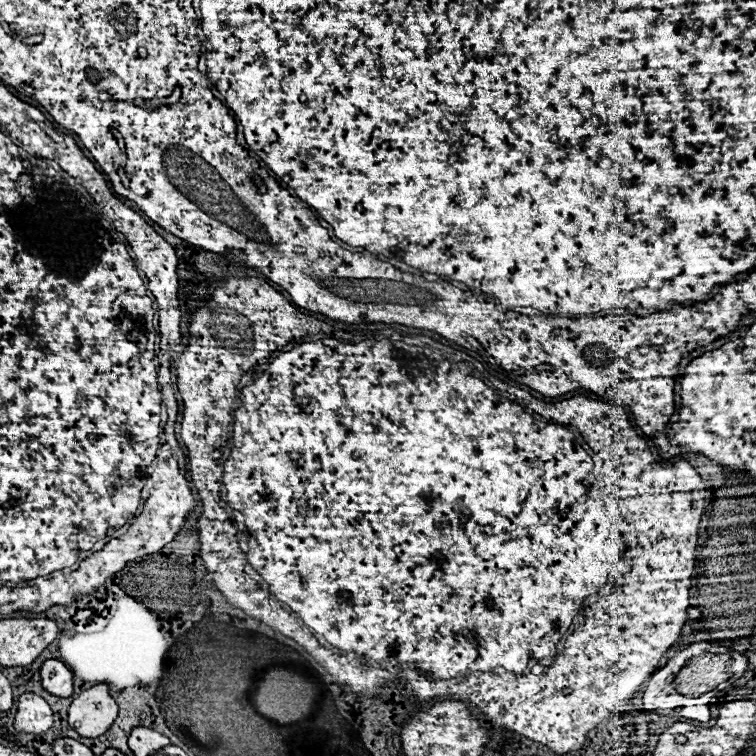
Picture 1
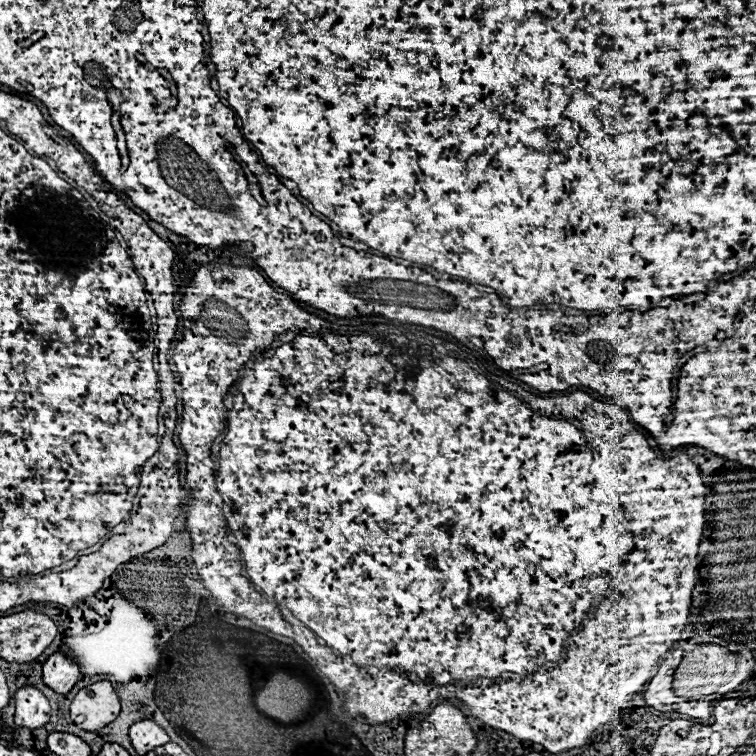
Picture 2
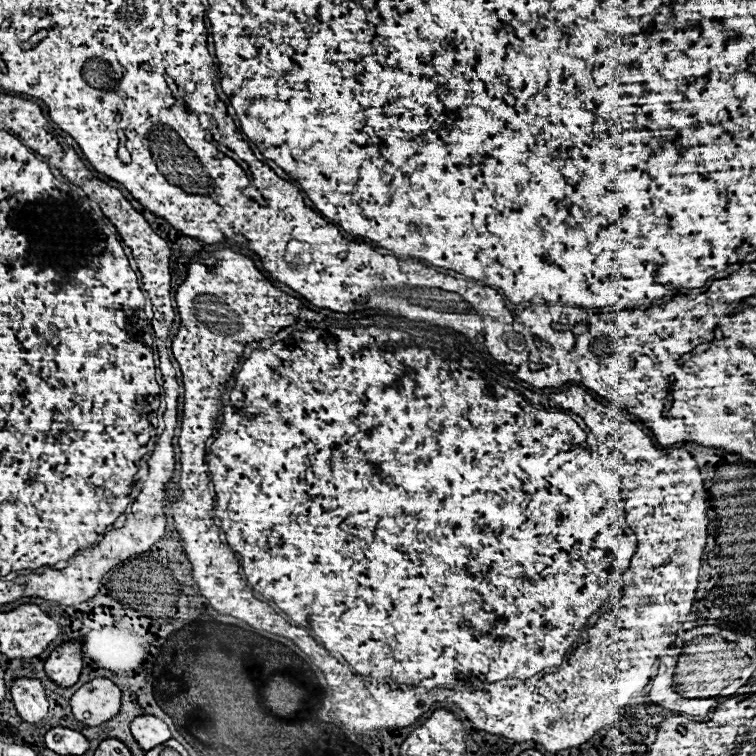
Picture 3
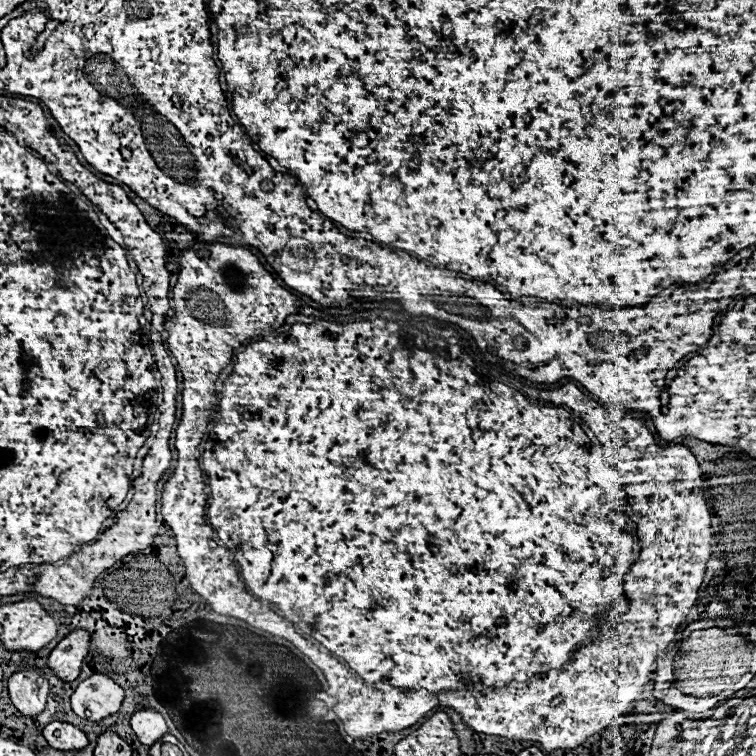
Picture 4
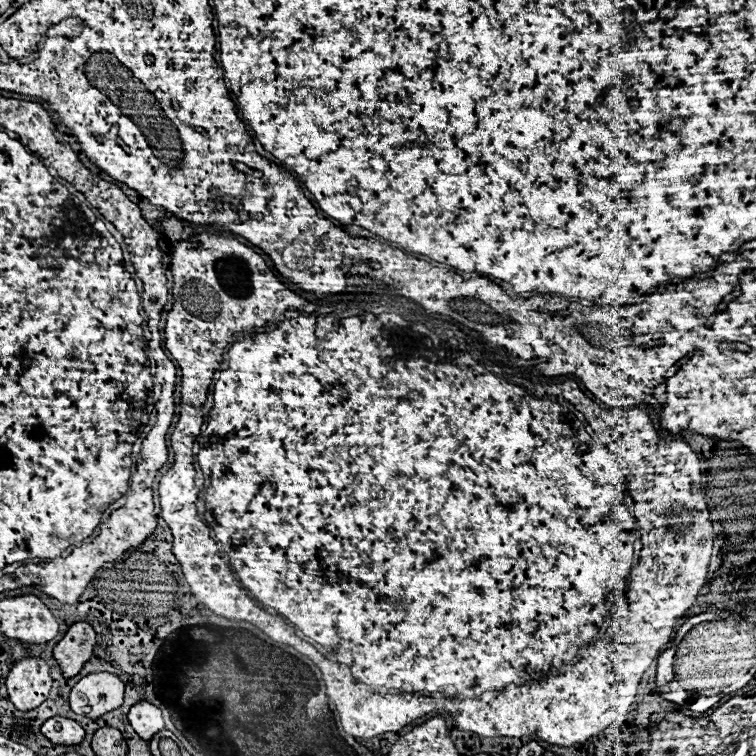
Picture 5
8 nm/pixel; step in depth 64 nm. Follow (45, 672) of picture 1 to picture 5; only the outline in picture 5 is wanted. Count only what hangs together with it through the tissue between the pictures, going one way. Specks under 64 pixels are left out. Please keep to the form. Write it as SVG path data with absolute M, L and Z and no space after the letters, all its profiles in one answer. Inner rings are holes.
M76 622L68 628L64 638L56 644L52 658L60 666L62 676L72 678L82 670L82 664L92 656L96 632L86 622Z

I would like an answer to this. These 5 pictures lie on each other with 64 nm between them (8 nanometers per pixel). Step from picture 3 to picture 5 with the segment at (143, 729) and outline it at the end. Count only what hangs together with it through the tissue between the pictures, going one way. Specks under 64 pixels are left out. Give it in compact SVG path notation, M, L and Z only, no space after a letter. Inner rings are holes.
M138 702L130 708L128 712L128 720L132 724L132 728L136 730L136 734L150 742L154 734L158 734L164 728L164 720L162 720L162 712L150 704L150 702Z

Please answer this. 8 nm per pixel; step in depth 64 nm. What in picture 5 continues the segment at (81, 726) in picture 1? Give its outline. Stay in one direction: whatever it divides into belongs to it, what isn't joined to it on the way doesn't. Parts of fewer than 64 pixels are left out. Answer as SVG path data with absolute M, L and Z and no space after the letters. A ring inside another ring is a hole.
M94 672L84 676L70 692L70 708L76 714L92 720L122 706L124 684L118 676L108 672Z

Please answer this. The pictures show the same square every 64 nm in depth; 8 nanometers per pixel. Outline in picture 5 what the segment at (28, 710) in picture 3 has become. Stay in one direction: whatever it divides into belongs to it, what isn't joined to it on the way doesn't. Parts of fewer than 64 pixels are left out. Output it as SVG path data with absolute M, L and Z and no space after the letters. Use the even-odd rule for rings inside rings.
M24 658L18 660L6 678L8 698L12 704L22 710L36 710L50 692L50 664L40 658Z

